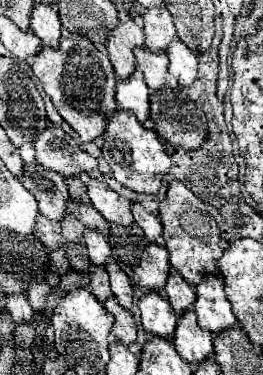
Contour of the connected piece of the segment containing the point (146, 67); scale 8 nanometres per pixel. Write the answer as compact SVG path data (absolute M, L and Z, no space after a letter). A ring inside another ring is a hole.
M136 46L132 52L136 56L138 68L144 74L144 82L152 90L160 90L166 84L164 74L168 72L168 56L166 56L166 52L152 52L152 50L146 50L146 48L140 48L140 46Z

